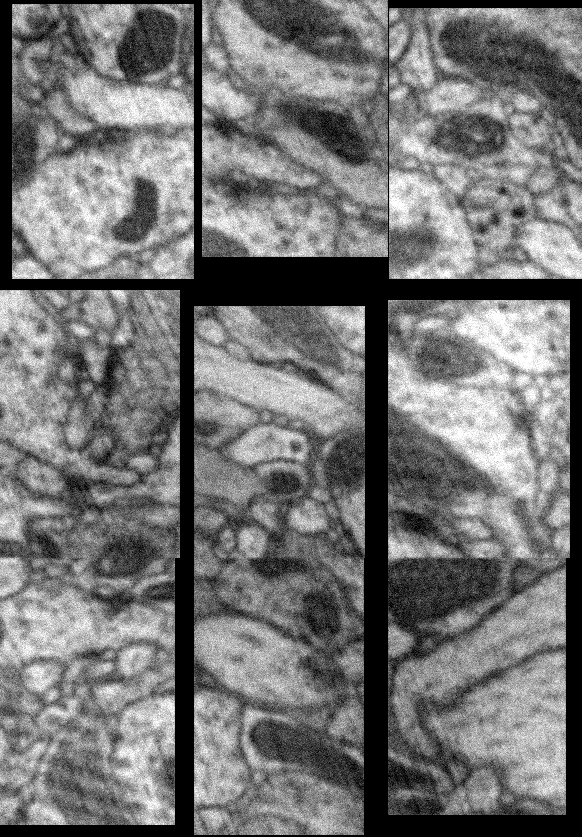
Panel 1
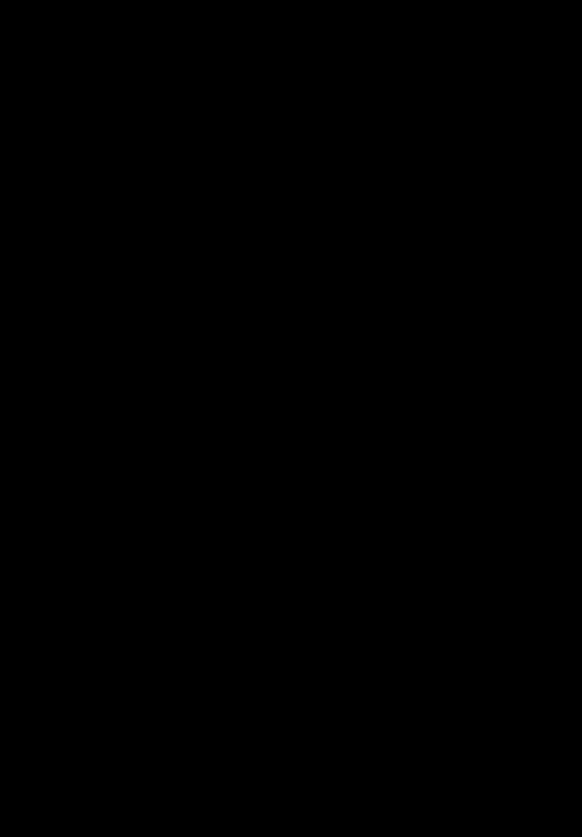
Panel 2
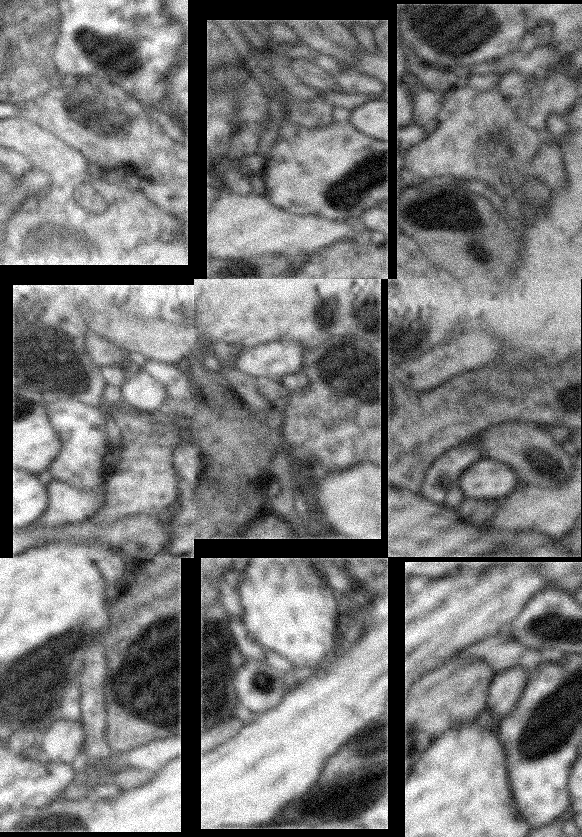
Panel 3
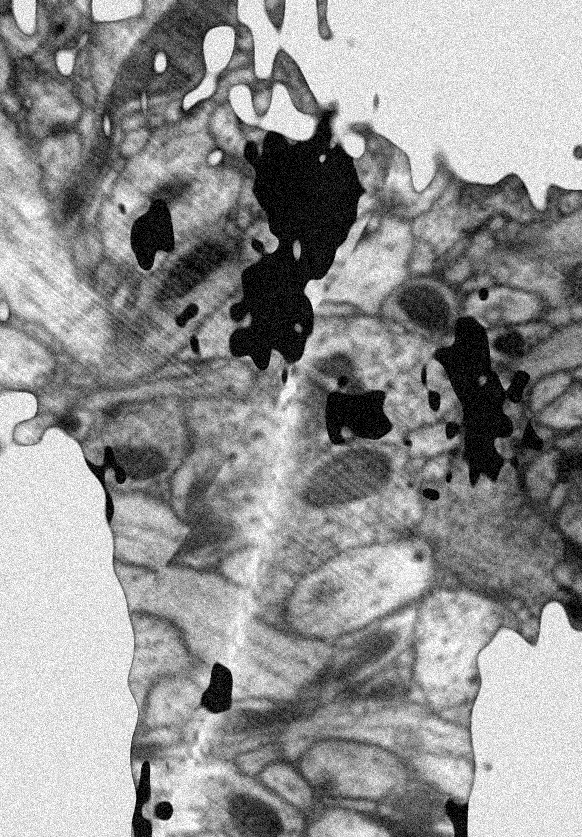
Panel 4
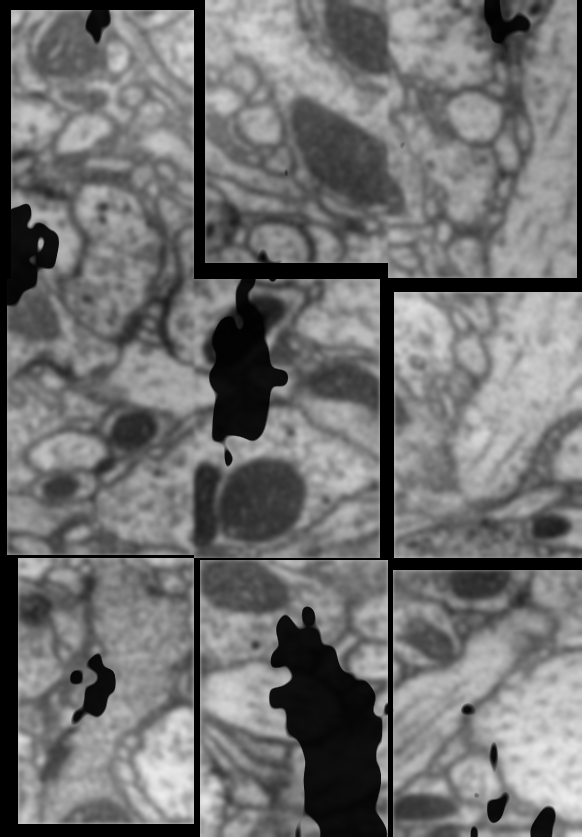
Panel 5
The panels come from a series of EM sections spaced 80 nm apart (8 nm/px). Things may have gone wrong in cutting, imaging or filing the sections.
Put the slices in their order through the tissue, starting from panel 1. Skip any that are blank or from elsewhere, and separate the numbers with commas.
1, 4, 5, 3

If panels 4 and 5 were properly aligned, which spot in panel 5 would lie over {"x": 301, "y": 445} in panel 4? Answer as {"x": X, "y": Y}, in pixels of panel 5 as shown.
{"x": 261, "y": 546}

